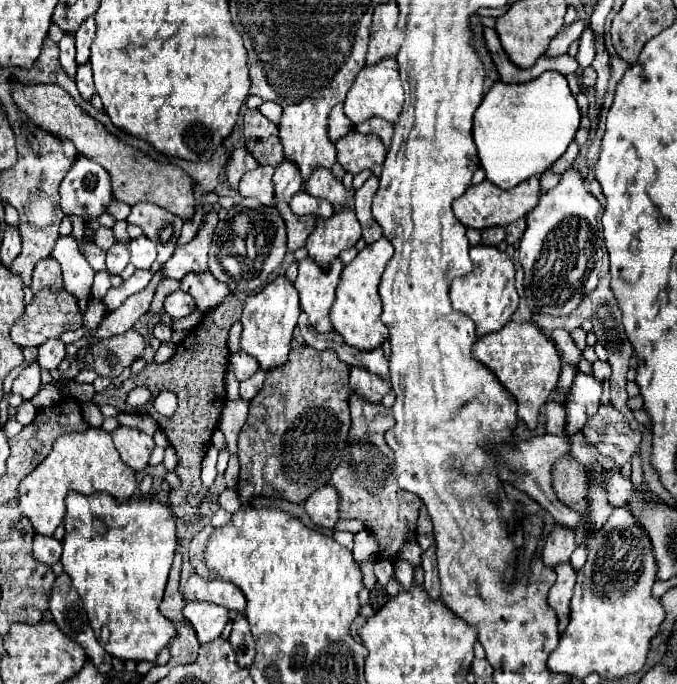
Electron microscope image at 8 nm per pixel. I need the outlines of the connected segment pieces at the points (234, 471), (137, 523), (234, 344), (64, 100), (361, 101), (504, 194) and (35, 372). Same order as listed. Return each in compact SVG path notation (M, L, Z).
M232 454L230 456L230 462L228 462L228 468L226 468L226 472L224 472L224 478L226 478L226 484L230 486L230 488L236 488L236 480L238 480L238 456L236 454Z
M72 492L66 496L64 526L66 536L60 562L64 566L64 572L70 576L72 586L82 598L92 630L100 634L100 628L108 624L110 642L104 644L104 650L120 660L154 662L160 650L176 636L176 628L172 628L172 622L158 610L178 544L174 514L168 506L150 498L130 498L126 502L116 502L106 492L90 496Z
M234 322L230 328L230 336L228 336L228 348L232 354L240 350L240 332L242 332L242 324Z
M14 84L12 86L12 98L16 106L30 116L32 122L36 122L42 130L58 136L68 138L78 154L92 158L112 178L112 194L116 200L122 200L130 206L138 202L152 202L182 220L190 220L194 214L194 196L192 196L192 178L174 164L160 164L154 158L146 156L144 152L124 144L120 138L110 134L104 124L100 124L96 118L88 116L74 98L64 92L60 86L54 84Z
M388 56L384 60L380 60L380 64L366 64L352 88L348 90L346 94L346 100L344 100L344 112L346 116L352 120L352 124L360 124L372 116L380 116L388 122L396 122L400 110L402 110L402 104L404 104L404 88L402 88L402 82L400 82L400 74L398 74L398 64L394 60L394 56Z
M532 176L530 180L524 180L516 188L510 188L510 190L500 190L492 182L484 180L476 186L470 186L458 200L454 200L452 210L464 226L484 230L490 226L508 226L516 222L518 218L524 218L528 212L532 212L532 208L536 208L538 198L540 198L540 178L538 176Z
M30 364L26 366L20 376L14 380L12 384L12 394L22 396L24 400L32 400L36 396L36 392L40 390L40 366L38 364Z

